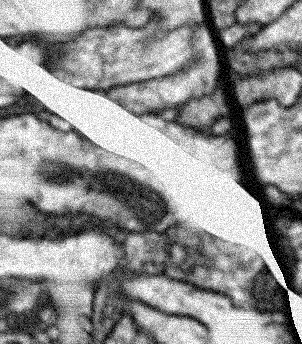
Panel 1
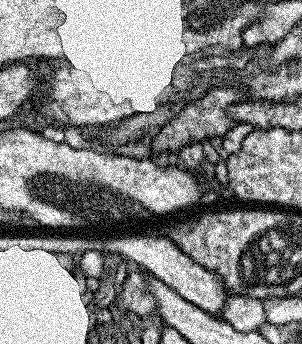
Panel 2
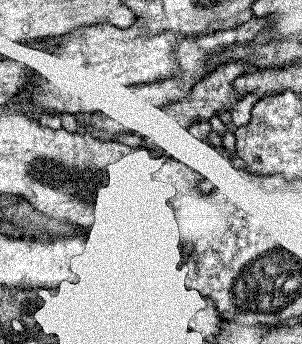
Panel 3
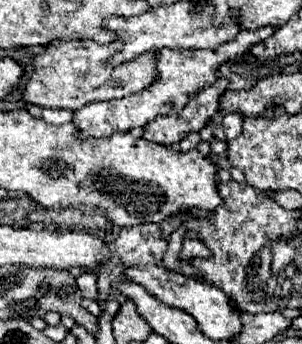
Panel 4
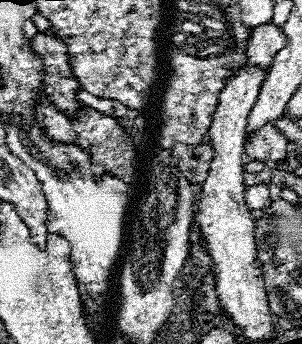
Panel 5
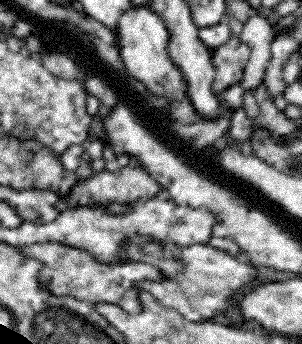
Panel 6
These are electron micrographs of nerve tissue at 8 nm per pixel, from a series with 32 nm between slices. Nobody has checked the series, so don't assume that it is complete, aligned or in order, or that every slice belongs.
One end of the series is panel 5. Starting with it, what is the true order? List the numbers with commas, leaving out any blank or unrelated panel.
5, 2, 3, 1, 4, 6

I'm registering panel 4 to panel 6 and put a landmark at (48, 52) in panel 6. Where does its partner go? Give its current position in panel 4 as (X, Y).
(301, 207)

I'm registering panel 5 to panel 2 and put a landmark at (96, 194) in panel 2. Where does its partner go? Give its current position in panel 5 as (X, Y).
(141, 222)

